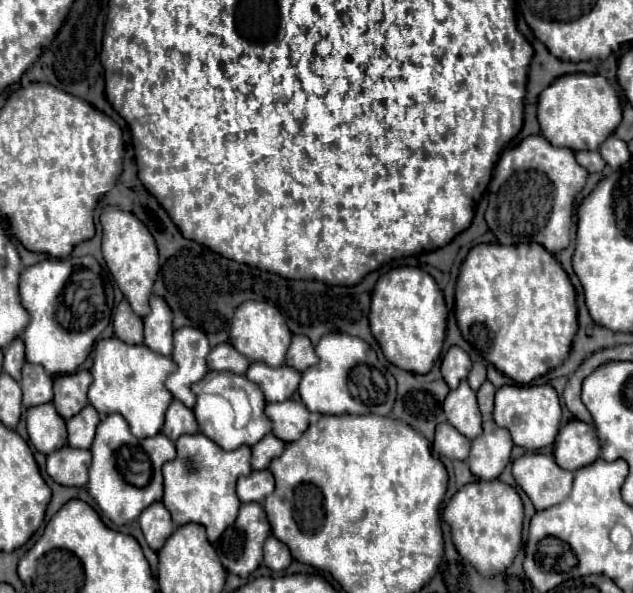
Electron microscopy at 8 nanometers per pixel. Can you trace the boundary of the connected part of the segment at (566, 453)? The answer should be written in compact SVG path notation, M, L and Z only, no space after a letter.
M571 419L555 439L555 461L567 471L591 465L599 457L599 439L593 425Z

